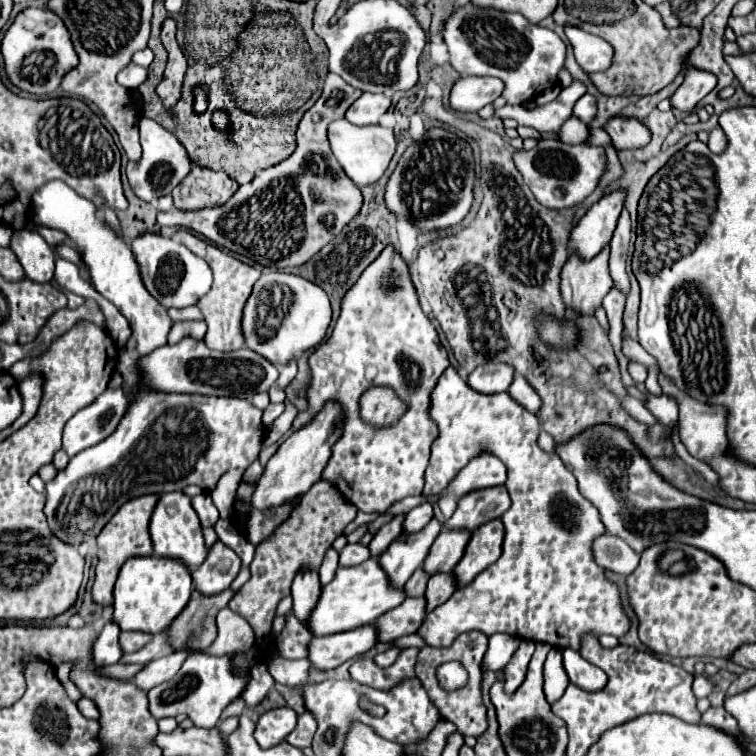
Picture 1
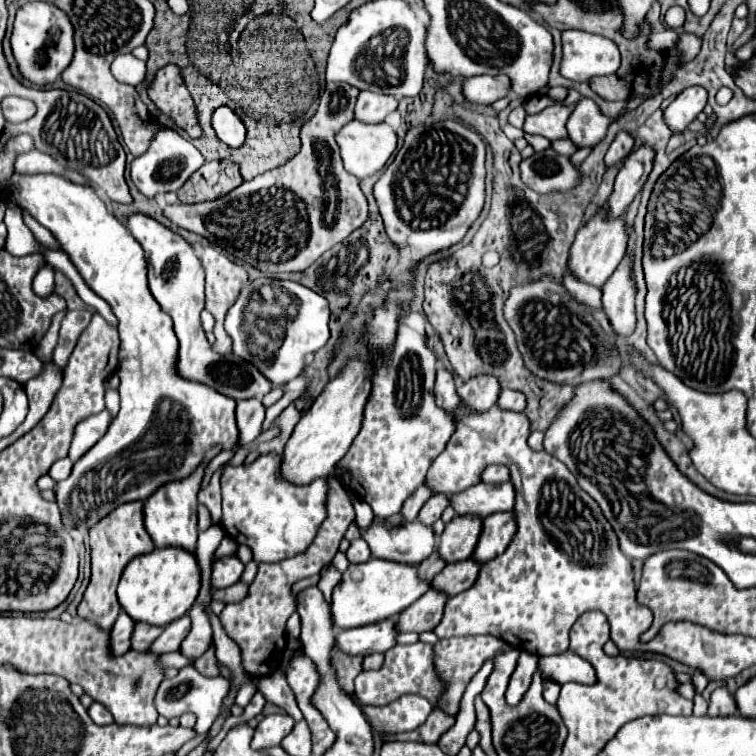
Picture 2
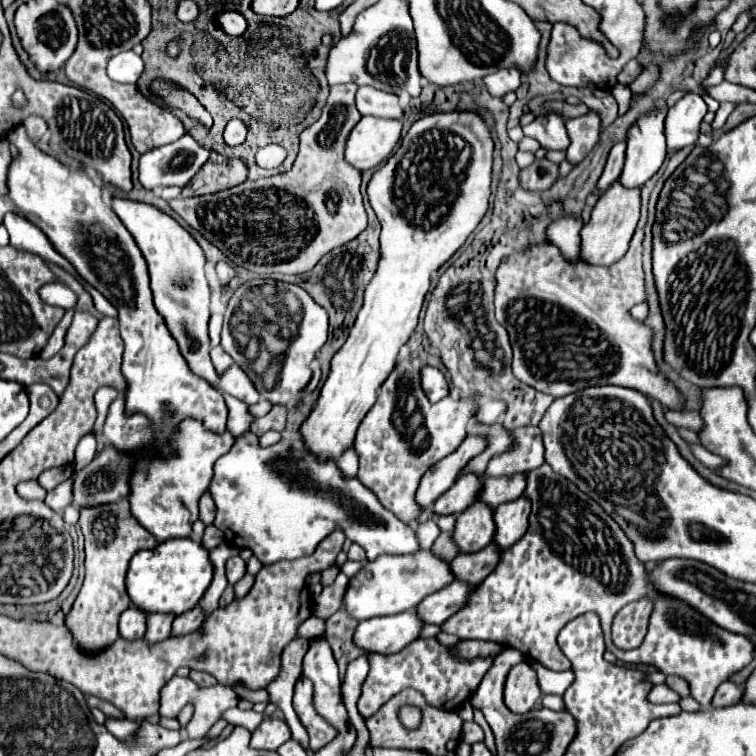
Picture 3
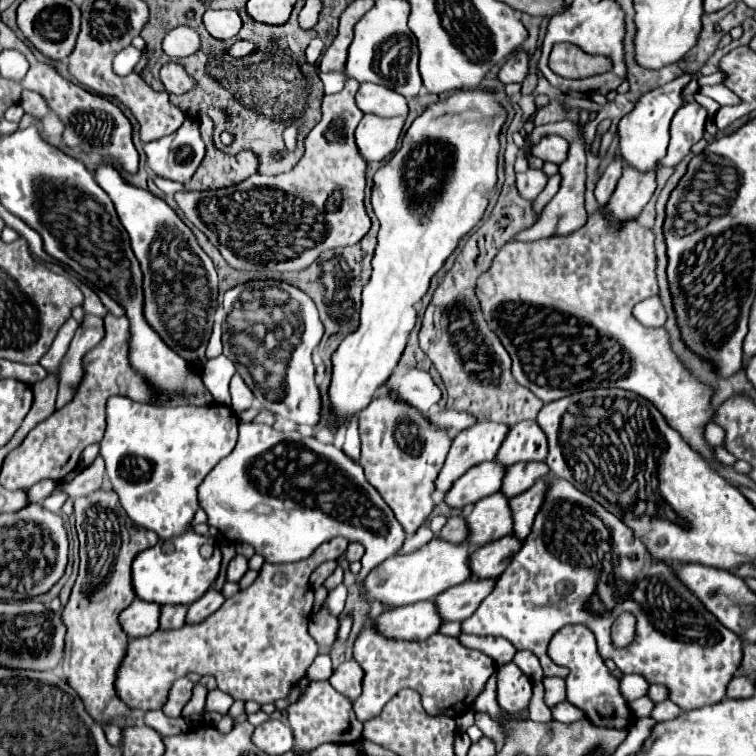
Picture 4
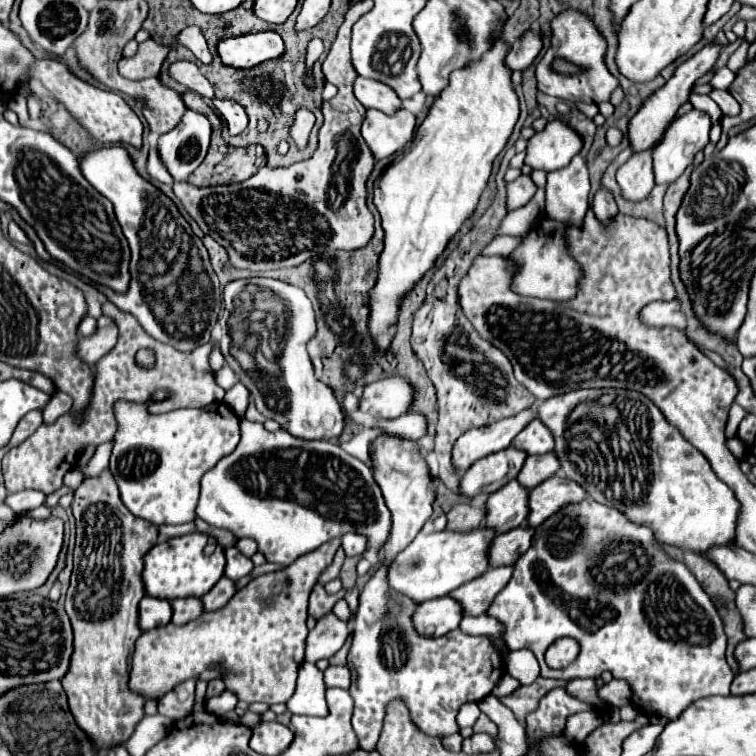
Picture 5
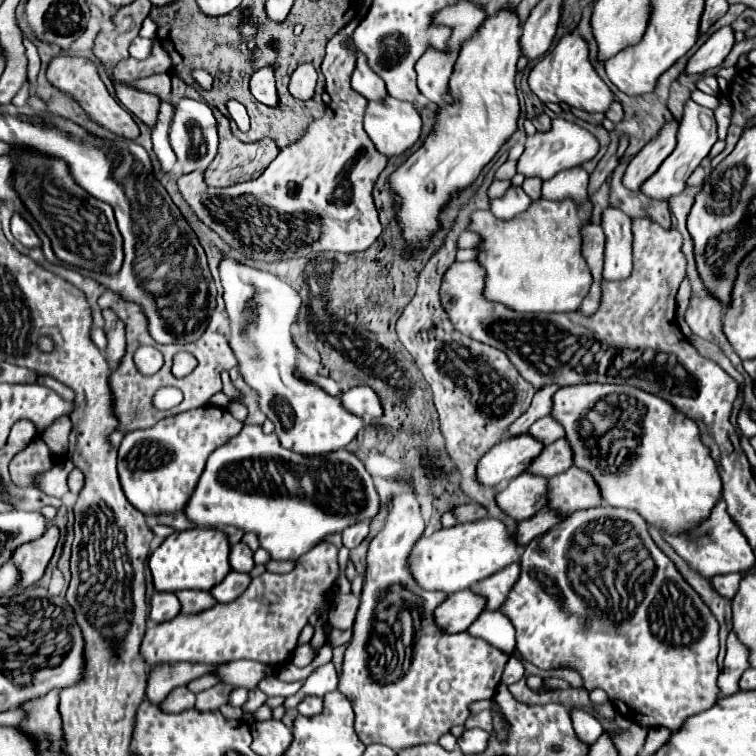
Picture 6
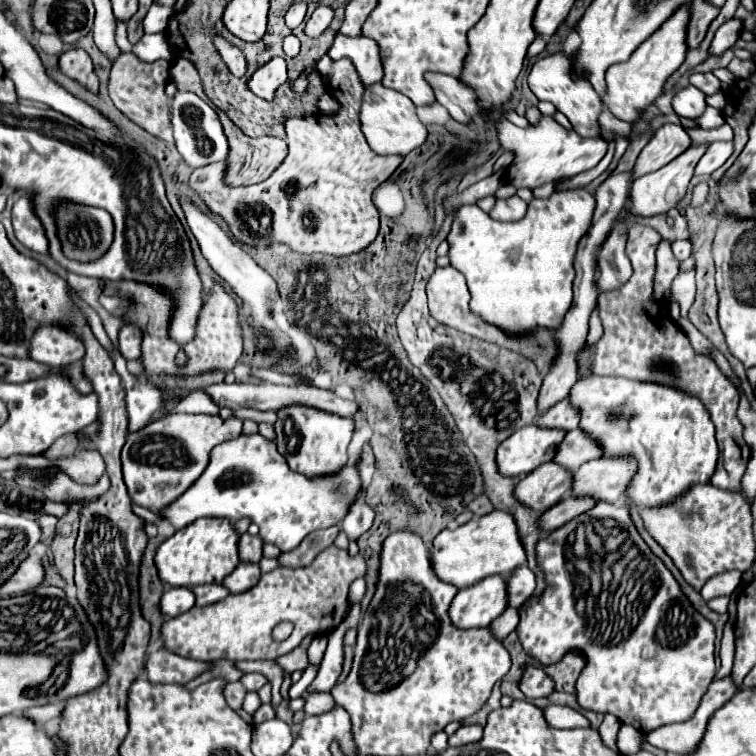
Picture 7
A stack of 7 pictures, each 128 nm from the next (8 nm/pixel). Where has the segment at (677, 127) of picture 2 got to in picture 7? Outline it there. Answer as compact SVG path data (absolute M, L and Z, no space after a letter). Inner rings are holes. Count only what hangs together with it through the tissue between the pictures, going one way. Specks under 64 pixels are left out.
M688 86L684 90L680 90L676 96L674 96L674 112L682 118L698 118L704 114L706 110L706 102L704 102L704 94L694 88L694 86ZM700 144L700 146L690 146L686 152L682 152L678 158L674 158L670 164L662 166L658 172L650 172L642 178L636 178L632 182L632 190L630 190L630 196L632 196L632 214L638 214L638 216L654 216L654 214L664 214L668 212L670 208L678 206L678 202L684 198L686 194L686 188L690 184L690 178L694 174L694 168L698 164L698 160L702 158L702 154L708 150L710 144Z

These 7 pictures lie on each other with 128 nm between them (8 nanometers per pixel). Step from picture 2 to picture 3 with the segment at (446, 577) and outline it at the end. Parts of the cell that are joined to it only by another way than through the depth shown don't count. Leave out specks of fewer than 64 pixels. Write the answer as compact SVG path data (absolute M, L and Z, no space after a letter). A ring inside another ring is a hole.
M494 544L482 548L474 554L458 554L450 562L452 574L454 574L454 578L476 586L476 584L480 584L480 580L484 580L484 576L488 576L492 572L492 568L496 566L498 554L500 552Z

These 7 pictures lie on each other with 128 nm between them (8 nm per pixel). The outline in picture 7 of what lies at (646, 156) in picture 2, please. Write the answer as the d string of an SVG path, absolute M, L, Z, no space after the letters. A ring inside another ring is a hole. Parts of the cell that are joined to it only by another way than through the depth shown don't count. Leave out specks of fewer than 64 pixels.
M736 18L722 24L716 30L716 36L714 36L712 44L710 44L708 56L722 56L728 48L732 48L736 44L736 40L740 38L740 30L742 30L742 22L736 20Z

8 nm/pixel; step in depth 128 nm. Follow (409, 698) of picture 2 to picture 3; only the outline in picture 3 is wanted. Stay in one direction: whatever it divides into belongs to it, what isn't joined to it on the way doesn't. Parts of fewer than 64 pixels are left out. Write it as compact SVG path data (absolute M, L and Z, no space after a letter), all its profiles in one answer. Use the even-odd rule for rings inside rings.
M406 704L406 706L402 706L402 708L400 708L400 712L398 712L398 718L400 718L402 726L406 726L408 730L414 730L414 728L416 728L416 724L420 724L420 722L422 722L420 708L416 708L416 706L410 706L410 704Z

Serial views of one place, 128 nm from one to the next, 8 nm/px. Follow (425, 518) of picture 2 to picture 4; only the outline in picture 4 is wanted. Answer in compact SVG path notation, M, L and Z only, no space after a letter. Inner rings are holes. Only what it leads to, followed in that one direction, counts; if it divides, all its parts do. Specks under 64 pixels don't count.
M496 462L476 464L476 468L468 470L464 476L460 476L460 480L456 480L456 484L446 494L444 502L456 510L462 510L468 504L476 504L478 500L500 490L502 476L504 468Z

